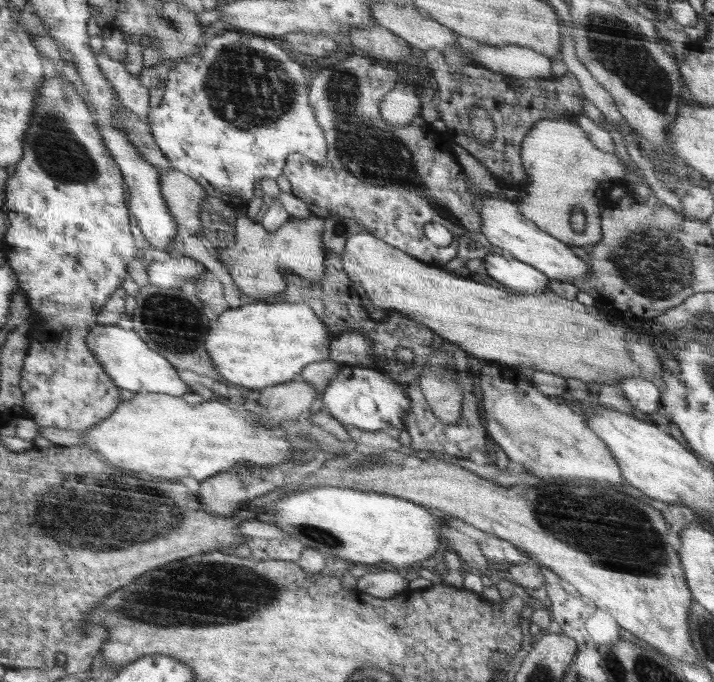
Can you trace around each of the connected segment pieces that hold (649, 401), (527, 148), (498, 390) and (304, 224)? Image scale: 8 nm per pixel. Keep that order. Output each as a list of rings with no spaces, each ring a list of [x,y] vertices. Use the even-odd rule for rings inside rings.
[[[640,378],[618,380],[617,384],[621,386],[630,405],[641,412],[650,415],[660,408],[660,390],[656,384]]]
[[[545,119],[538,122],[536,126],[528,134],[528,138],[522,143],[522,152],[530,171],[530,184],[528,185],[528,196],[524,199],[517,198],[513,202],[518,209],[537,224],[538,228],[545,229],[558,240],[565,241],[567,244],[574,246],[586,246],[588,244],[598,244],[602,240],[602,230],[600,230],[600,206],[596,204],[596,180],[590,178],[598,178],[598,192],[604,190],[604,200],[608,201],[608,192],[618,186],[618,182],[622,182],[620,178],[626,177],[628,168],[620,162],[618,155],[614,153],[604,152],[590,142],[585,129],[576,124],[575,120],[570,119]],[[573,206],[581,206],[585,215],[585,228],[583,232],[575,232],[570,226],[570,216]]]
[[[488,362],[482,364],[479,378],[482,379],[482,392],[485,392],[486,428],[490,436],[500,448],[506,453],[509,461],[519,463],[527,474],[532,474],[544,480],[548,478],[584,478],[584,480],[606,480],[610,484],[627,484],[621,466],[617,464],[617,458],[609,450],[605,443],[589,426],[590,405],[583,405],[579,401],[572,403],[562,399],[562,396],[550,396],[540,394],[532,390],[532,394],[526,389],[520,390],[518,382],[522,378],[516,378],[514,366],[506,368],[506,365]]]
[[[312,214],[308,218],[290,219],[274,232],[269,232],[264,225],[254,222],[247,215],[236,217],[234,246],[225,248],[217,245],[218,258],[228,268],[239,290],[248,296],[265,301],[268,296],[281,294],[286,288],[286,270],[306,278],[308,282],[318,282],[324,276],[327,258],[323,246],[324,228],[325,219]]]

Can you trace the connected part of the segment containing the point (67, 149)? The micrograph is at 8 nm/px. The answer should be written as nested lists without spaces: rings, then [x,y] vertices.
[[[56,72],[50,80],[46,80],[46,84],[42,87],[41,96],[38,98],[36,112],[33,113],[33,126],[26,135],[26,154],[22,162],[18,164],[16,173],[10,177],[6,189],[6,204],[1,210],[8,214],[8,218],[12,220],[12,227],[8,229],[4,238],[5,254],[7,262],[18,272],[21,281],[21,290],[30,296],[30,306],[34,308],[34,313],[40,318],[41,328],[33,331],[32,348],[30,355],[26,360],[24,372],[22,372],[22,389],[26,393],[26,408],[31,414],[31,418],[41,426],[64,428],[66,430],[85,431],[86,428],[96,427],[101,420],[108,419],[117,410],[122,402],[125,402],[120,395],[120,387],[116,384],[104,369],[101,361],[97,360],[93,351],[87,343],[90,334],[90,328],[98,324],[98,315],[102,312],[102,306],[108,302],[108,298],[122,286],[124,278],[128,274],[128,262],[132,262],[136,258],[136,246],[134,246],[134,236],[130,232],[130,216],[128,216],[128,208],[124,204],[124,188],[122,188],[122,175],[120,169],[116,166],[116,162],[112,160],[112,156],[108,154],[103,138],[98,134],[94,126],[94,118],[90,116],[90,110],[86,106],[86,102],[80,98],[80,94],[76,92],[76,88],[70,83],[70,78],[63,72]]]

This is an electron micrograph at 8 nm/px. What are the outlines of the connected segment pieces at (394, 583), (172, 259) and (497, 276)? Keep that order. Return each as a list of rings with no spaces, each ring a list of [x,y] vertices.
[[[382,570],[376,574],[366,574],[358,578],[357,590],[380,599],[388,599],[401,591],[409,590],[409,582],[398,571]]]
[[[174,253],[163,261],[145,264],[145,270],[148,273],[149,284],[169,290],[175,288],[175,278],[178,276],[194,281],[200,274],[208,272],[199,261]]]
[[[491,253],[484,260],[487,274],[517,294],[542,294],[549,290],[550,278],[533,266]]]

